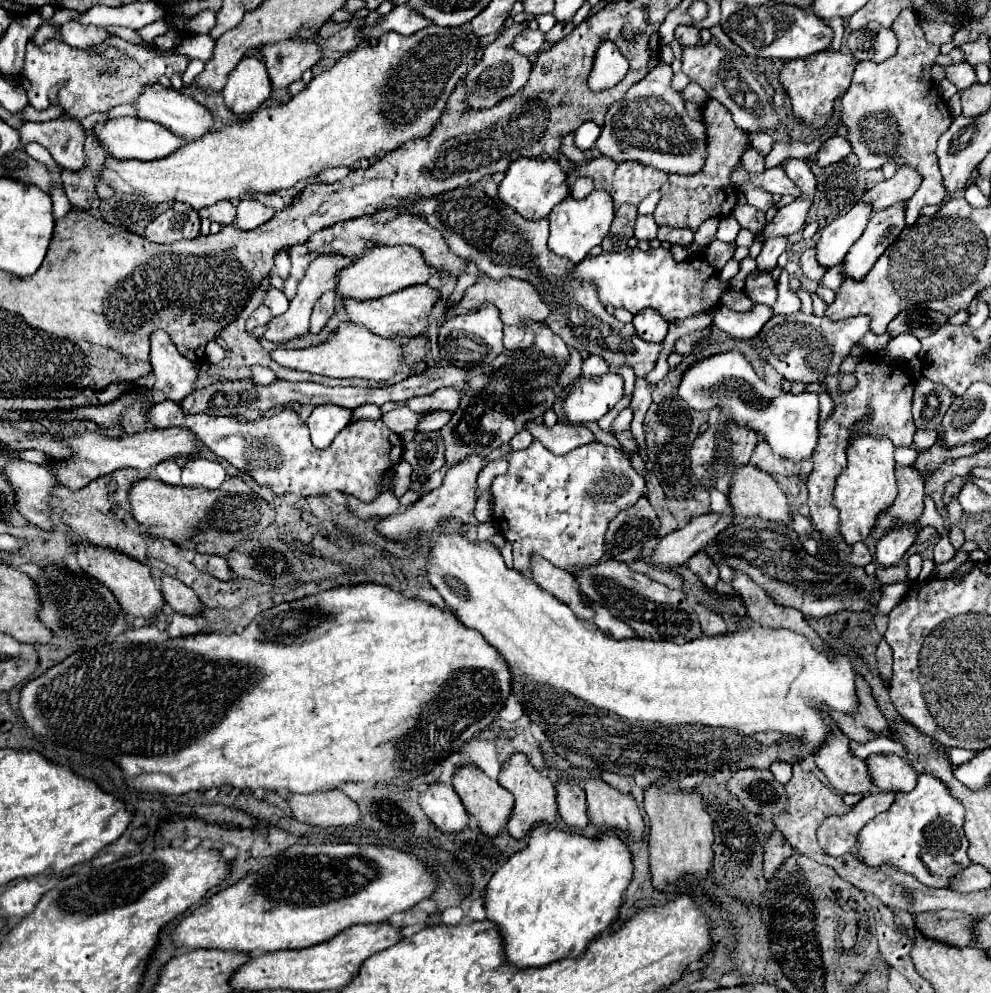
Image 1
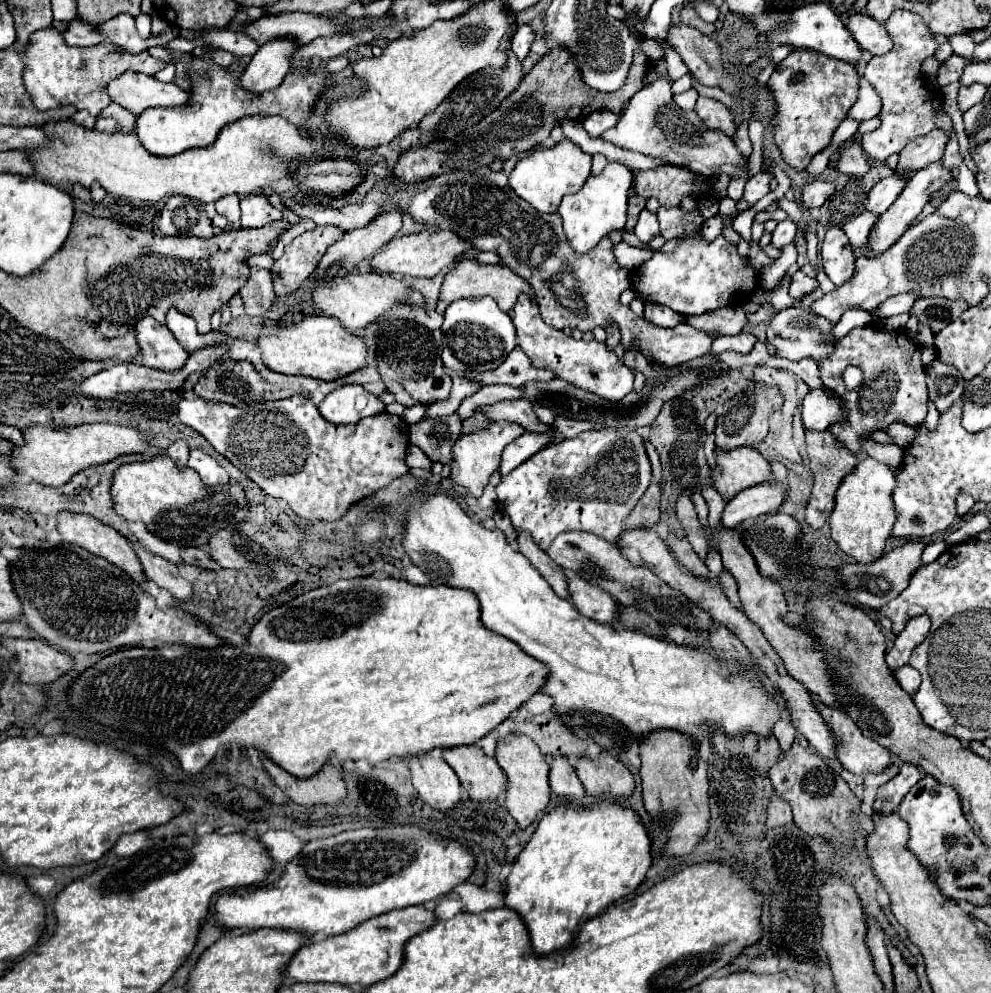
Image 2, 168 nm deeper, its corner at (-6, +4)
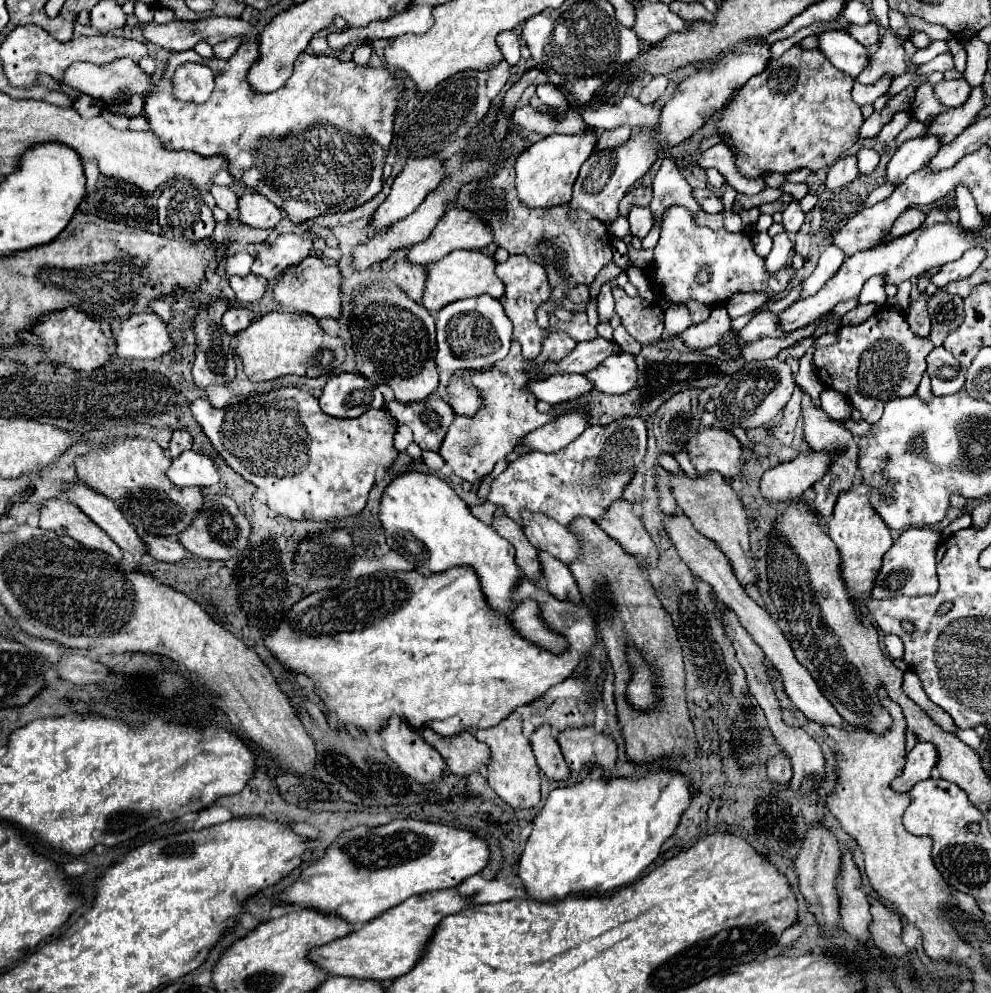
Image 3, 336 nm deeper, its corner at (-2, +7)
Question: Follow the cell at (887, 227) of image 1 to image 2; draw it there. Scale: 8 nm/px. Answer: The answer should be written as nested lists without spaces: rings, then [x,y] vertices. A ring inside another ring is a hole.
[[[931,162],[931,164],[927,164],[925,168],[917,170],[917,172],[913,174],[913,178],[907,182],[905,190],[899,194],[899,198],[891,204],[891,208],[877,218],[877,222],[875,222],[875,226],[873,226],[873,234],[871,234],[871,248],[873,248],[875,252],[883,252],[883,250],[887,250],[889,246],[893,246],[893,244],[897,242],[897,238],[903,236],[903,232],[909,228],[909,224],[913,222],[913,218],[915,218],[915,216],[923,210],[923,206],[929,202],[931,194],[935,194],[937,190],[941,190],[949,180],[951,180],[951,170],[947,170],[941,162]]]

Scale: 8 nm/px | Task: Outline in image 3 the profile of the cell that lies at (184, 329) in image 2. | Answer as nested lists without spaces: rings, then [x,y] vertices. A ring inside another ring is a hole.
[[[153,301],[151,303],[151,307],[153,307],[153,311],[165,321],[165,325],[169,325],[171,323],[171,319],[173,319],[173,309],[171,309],[171,305],[167,303],[167,301]]]

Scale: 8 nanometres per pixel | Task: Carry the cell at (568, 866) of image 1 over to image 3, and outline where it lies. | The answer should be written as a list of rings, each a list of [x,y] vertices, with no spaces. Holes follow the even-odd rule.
[[[591,769],[585,781],[573,787],[553,789],[539,817],[533,821],[533,831],[517,865],[517,877],[523,881],[527,899],[553,903],[575,891],[607,893],[637,881],[641,873],[655,861],[661,845],[675,831],[689,801],[689,777],[671,773],[651,773],[641,779],[603,779],[601,769]]]

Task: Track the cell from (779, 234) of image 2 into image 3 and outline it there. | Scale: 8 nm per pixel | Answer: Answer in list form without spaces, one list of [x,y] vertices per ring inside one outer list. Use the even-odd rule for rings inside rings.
[[[793,201],[785,211],[783,211],[783,227],[787,233],[797,233],[805,221],[805,213],[799,207],[799,201]]]

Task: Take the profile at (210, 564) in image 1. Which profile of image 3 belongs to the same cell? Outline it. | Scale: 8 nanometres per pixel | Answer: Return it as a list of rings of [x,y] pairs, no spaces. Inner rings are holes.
[[[145,537],[145,543],[149,547],[149,553],[157,561],[167,561],[167,563],[177,563],[187,557],[187,551],[183,545],[179,545],[177,539],[171,537]]]

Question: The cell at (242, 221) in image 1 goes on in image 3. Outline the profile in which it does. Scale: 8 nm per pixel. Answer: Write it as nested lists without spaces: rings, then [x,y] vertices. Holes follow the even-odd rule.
[[[245,193],[239,197],[239,221],[251,227],[271,229],[281,221],[281,211],[261,193]]]

